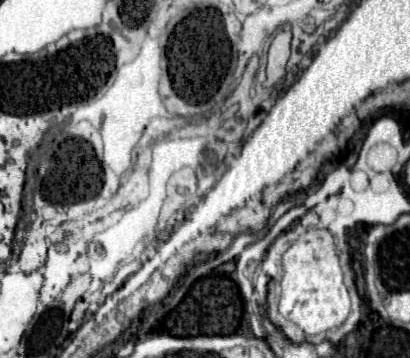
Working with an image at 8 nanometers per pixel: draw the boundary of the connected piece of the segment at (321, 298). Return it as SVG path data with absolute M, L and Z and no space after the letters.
M306 230L282 256L282 296L280 314L302 328L304 334L322 334L340 326L350 312L350 296L342 282L342 268L334 250L334 238L328 230Z

